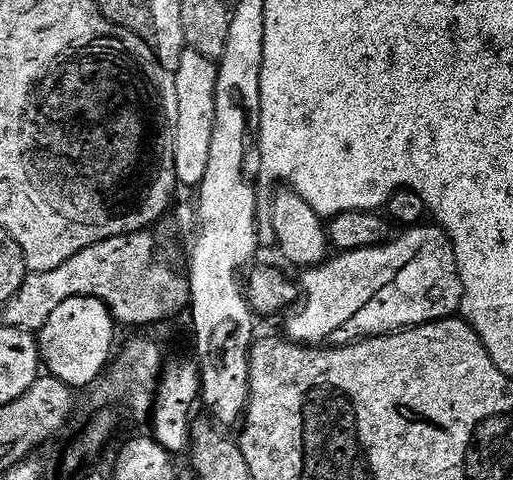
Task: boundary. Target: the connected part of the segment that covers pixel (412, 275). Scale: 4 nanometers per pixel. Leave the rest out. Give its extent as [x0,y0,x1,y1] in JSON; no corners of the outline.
[285,226,462,347]

